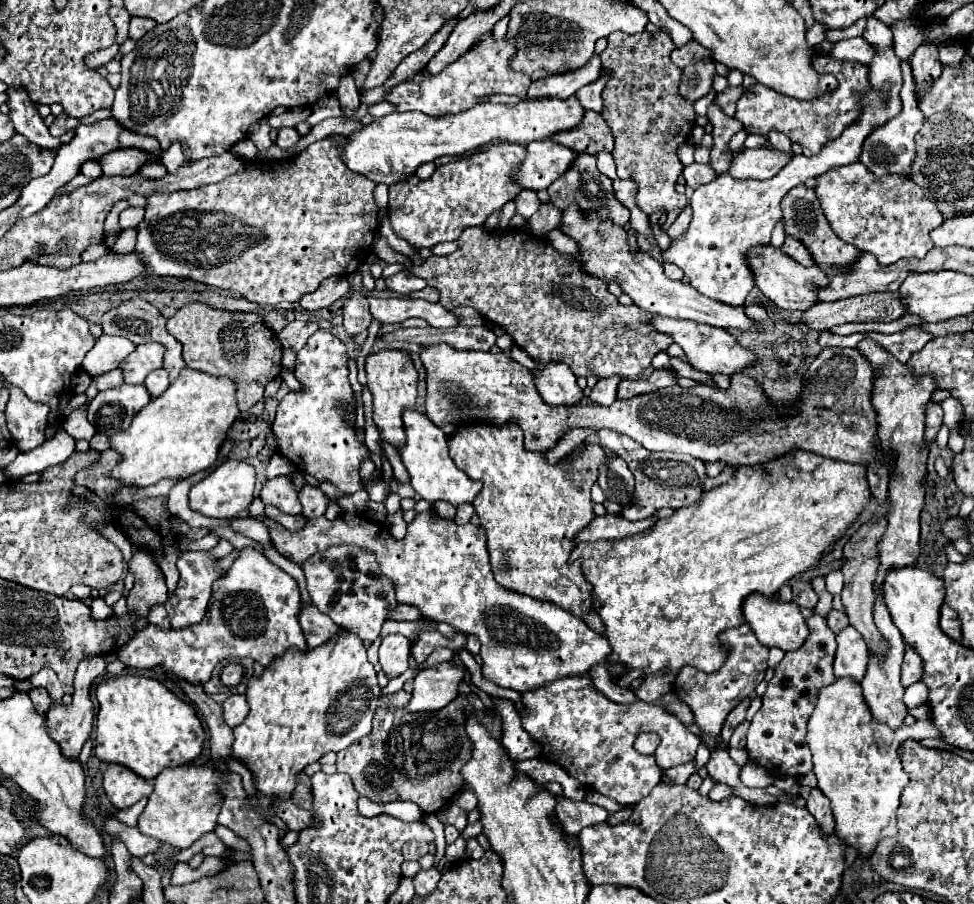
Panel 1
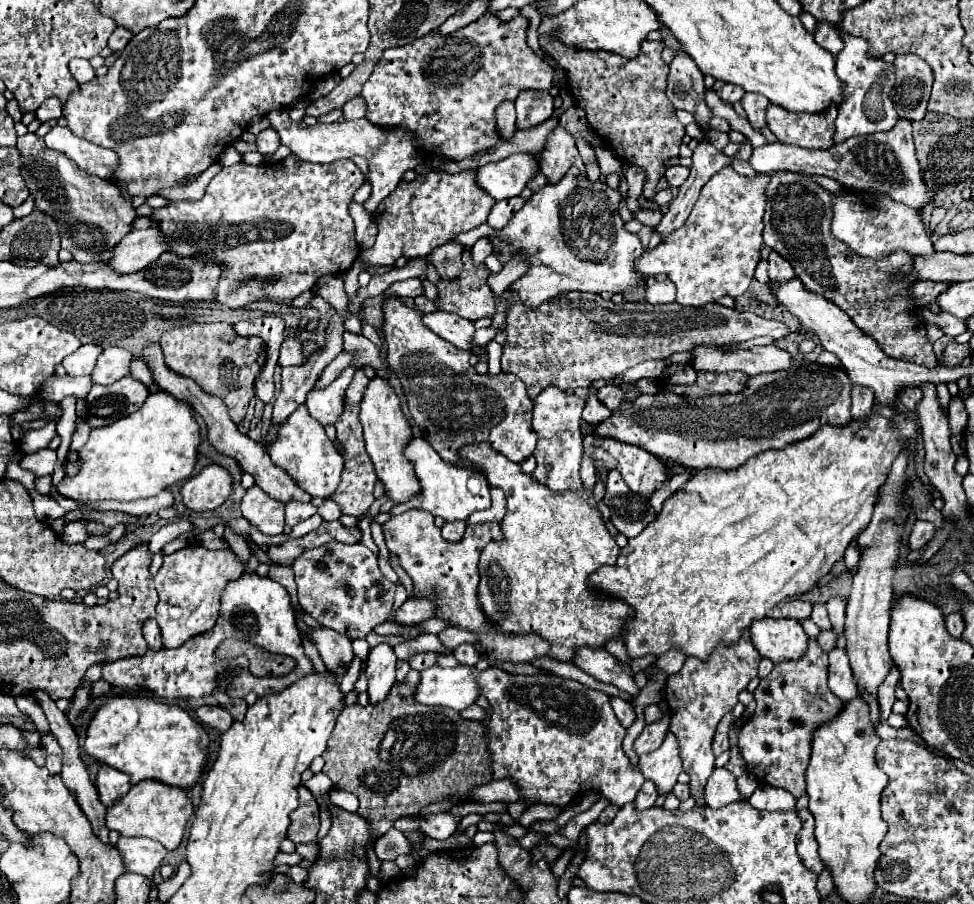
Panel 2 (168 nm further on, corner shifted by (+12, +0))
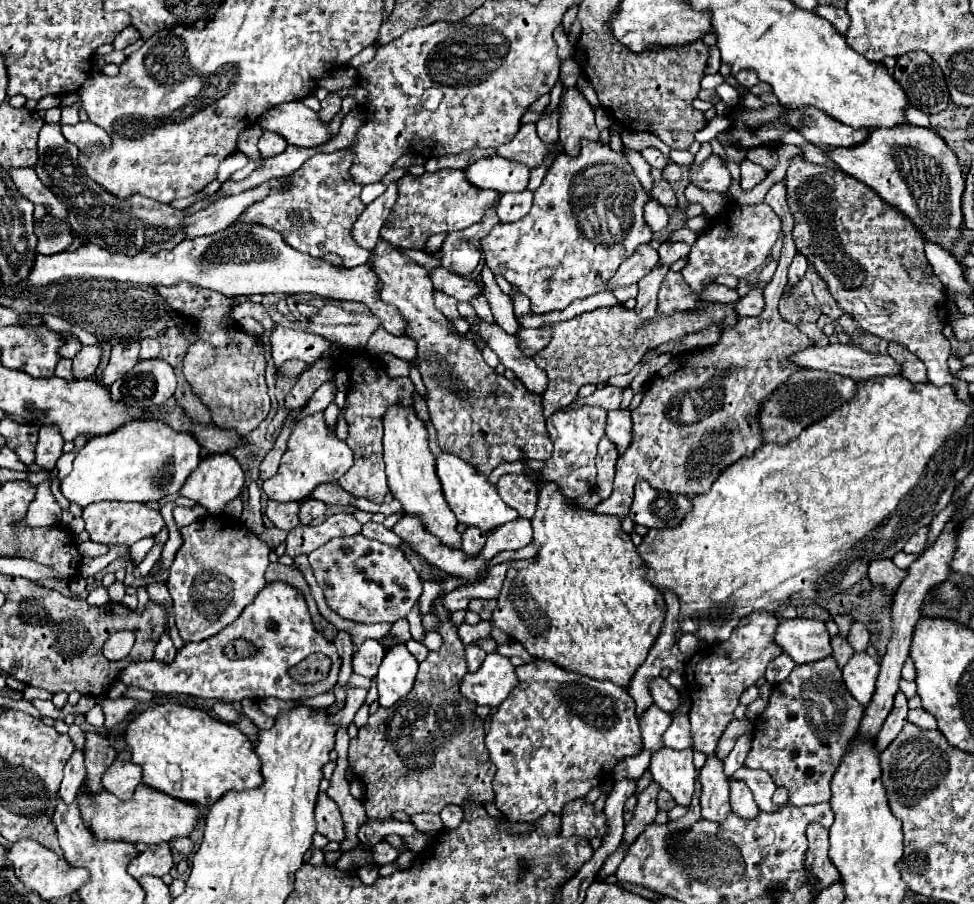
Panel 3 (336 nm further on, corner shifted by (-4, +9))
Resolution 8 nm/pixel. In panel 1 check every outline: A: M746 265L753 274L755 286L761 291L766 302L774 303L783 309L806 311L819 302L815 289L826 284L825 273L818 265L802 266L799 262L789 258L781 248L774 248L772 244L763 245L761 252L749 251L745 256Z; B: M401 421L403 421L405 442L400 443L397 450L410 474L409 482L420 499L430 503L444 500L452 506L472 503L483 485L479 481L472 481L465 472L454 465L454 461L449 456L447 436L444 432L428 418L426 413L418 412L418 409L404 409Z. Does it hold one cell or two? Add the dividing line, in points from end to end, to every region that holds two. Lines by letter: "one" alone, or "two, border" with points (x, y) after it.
A: one
B: one

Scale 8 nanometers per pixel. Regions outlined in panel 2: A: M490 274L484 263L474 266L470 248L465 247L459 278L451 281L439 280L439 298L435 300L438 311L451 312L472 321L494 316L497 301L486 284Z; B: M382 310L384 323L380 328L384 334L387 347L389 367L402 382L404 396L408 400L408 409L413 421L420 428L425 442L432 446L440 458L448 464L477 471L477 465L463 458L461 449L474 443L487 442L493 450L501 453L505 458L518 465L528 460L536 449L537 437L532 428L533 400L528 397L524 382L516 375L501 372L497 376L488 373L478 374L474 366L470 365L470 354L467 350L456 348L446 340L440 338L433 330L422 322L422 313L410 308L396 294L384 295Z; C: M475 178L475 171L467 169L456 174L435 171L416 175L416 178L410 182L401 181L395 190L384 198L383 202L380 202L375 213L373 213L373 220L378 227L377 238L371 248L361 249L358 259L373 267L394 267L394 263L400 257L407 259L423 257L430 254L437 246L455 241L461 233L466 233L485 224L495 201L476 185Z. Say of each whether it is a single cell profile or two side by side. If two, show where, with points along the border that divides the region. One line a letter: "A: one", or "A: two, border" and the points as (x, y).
A: one
B: one
C: one

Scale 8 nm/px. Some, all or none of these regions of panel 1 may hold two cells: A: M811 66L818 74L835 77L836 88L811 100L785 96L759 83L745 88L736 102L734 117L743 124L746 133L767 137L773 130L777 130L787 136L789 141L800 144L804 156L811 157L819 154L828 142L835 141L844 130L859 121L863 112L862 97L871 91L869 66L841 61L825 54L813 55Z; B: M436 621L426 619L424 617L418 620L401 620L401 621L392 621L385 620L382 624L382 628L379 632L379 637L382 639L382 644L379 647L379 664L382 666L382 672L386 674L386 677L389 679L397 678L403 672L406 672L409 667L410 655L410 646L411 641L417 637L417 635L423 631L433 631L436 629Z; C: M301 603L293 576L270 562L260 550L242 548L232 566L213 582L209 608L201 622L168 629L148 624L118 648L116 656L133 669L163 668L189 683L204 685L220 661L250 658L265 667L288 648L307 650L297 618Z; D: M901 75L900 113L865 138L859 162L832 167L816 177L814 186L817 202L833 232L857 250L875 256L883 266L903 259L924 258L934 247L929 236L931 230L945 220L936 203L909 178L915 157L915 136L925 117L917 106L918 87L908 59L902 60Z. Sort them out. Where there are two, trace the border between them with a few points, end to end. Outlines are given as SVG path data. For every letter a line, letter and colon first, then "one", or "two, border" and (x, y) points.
A: one
B: two, border (380, 638), (388, 633), (397, 632), (404, 635), (410, 641)
C: one
D: two, border (859, 161), (877, 175), (900, 173), (908, 176)

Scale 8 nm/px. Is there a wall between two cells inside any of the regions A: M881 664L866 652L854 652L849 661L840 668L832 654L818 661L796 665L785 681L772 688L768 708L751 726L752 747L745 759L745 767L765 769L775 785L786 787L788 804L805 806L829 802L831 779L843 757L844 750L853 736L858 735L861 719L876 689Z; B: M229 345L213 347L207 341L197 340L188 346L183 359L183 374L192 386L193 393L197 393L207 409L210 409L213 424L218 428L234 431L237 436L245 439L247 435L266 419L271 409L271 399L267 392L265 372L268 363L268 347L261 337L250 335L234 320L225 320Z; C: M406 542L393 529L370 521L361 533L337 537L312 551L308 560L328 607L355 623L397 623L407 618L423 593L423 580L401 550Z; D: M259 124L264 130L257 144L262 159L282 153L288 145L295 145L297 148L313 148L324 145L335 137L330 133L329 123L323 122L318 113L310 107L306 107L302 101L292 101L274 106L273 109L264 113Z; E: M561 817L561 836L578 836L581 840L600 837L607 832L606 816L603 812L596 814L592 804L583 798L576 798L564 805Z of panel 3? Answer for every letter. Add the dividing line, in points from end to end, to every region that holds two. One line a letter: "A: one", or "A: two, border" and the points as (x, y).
A: two, border (842, 668), (842, 680), (845, 687), (864, 706)
B: one
C: two, border (360, 533), (380, 541), (400, 549)
D: two, border (264, 130), (277, 133), (289, 144)
E: one

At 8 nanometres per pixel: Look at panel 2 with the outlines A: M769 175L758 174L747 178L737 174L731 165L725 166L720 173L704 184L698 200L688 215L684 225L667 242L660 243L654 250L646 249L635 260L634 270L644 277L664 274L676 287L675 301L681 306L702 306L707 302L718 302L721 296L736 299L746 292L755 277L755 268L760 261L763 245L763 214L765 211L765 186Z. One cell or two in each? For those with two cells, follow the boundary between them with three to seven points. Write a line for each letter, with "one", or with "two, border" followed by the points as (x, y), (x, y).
A: one

